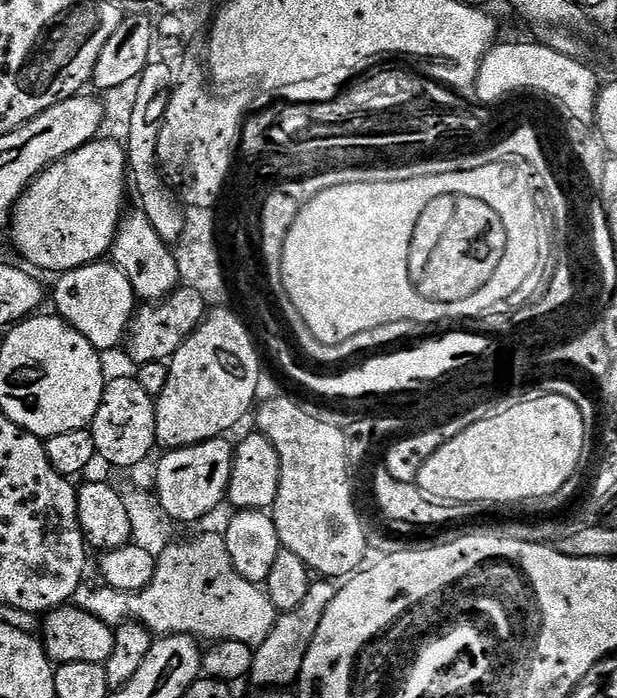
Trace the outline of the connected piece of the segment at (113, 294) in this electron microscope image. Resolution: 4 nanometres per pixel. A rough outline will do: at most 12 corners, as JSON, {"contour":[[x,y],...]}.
{"contour":[[111,262],[59,273],[55,315],[107,354],[138,297]]}

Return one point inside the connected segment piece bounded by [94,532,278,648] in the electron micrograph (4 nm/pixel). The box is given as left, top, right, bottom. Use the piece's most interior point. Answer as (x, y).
(196, 591)

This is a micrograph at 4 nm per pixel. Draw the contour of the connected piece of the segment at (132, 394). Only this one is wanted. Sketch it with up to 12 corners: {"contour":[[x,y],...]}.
{"contour":[[116,376],[90,429],[97,457],[140,464],[157,447],[153,393]]}

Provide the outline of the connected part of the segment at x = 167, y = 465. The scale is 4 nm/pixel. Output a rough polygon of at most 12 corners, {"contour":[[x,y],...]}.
{"contour":[[233,441],[165,451],[154,496],[192,524],[225,503]]}

